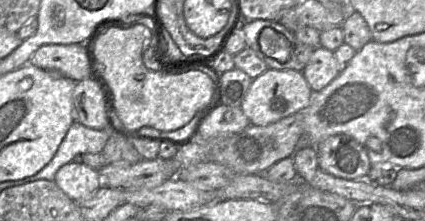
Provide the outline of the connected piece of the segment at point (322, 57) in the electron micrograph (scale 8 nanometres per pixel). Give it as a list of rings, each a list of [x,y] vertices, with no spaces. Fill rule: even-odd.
[[[318,46],[301,72],[315,93],[329,85],[340,71],[334,52]]]

